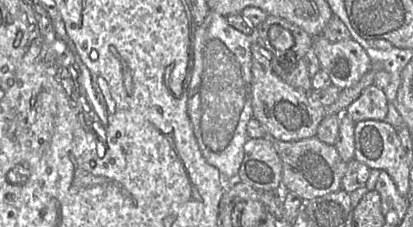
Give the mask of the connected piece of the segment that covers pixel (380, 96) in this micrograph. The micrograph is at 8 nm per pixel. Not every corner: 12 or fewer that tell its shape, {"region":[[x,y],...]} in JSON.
{"region":[[375,84],[346,109],[354,122],[385,121],[388,99]]}

